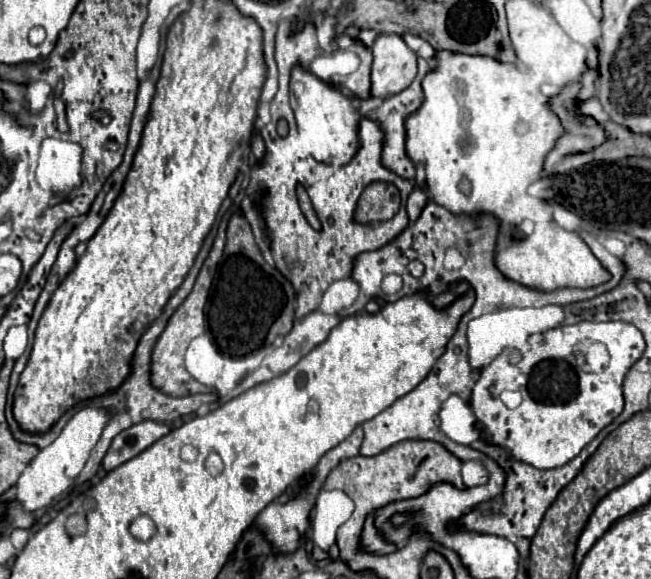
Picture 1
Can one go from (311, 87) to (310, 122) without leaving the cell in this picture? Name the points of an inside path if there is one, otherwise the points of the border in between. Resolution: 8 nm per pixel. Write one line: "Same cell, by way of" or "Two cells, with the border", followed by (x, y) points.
Same cell, by way of (313, 105)

